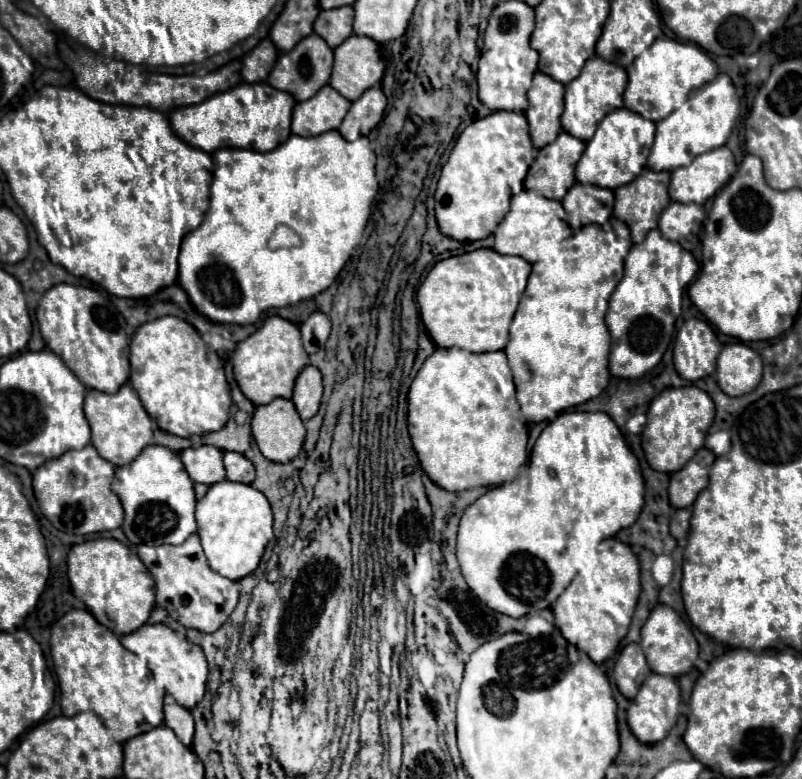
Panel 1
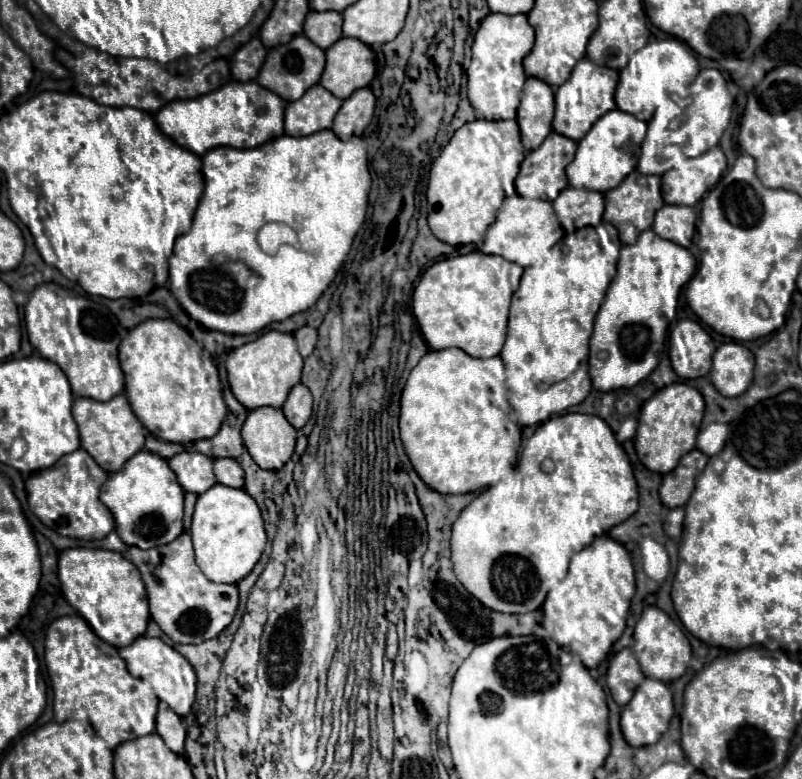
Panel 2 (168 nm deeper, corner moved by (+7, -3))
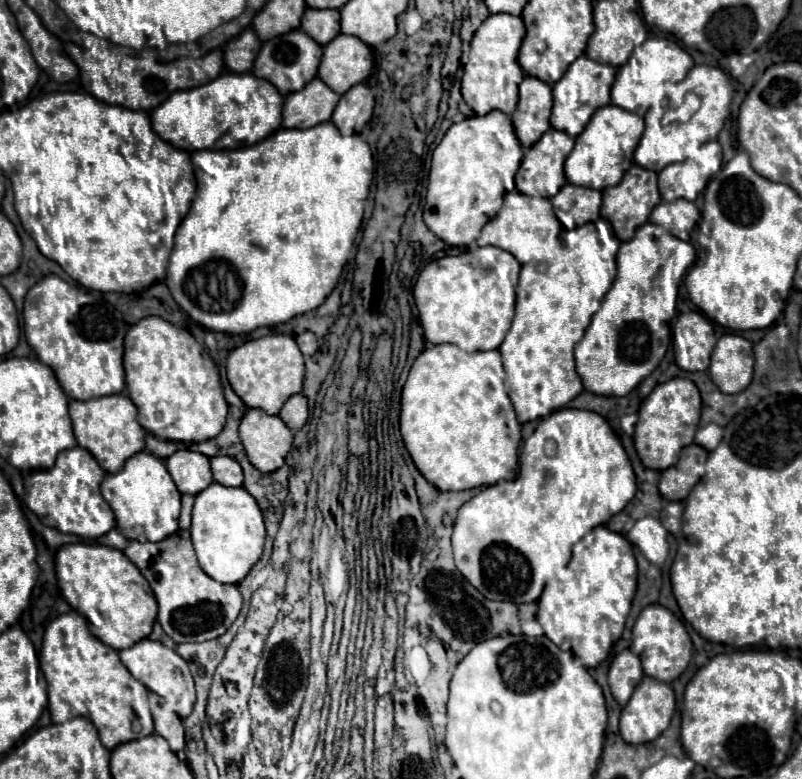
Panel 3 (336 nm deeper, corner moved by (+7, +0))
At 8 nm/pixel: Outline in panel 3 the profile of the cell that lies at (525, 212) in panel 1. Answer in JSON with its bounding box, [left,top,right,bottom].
[477,192,563,264]

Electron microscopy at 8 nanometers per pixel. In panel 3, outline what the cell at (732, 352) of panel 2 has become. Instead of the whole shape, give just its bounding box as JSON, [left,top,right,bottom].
[709,334,753,394]

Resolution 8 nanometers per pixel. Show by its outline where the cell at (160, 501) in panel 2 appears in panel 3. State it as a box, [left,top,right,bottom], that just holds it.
[101,450,181,542]

